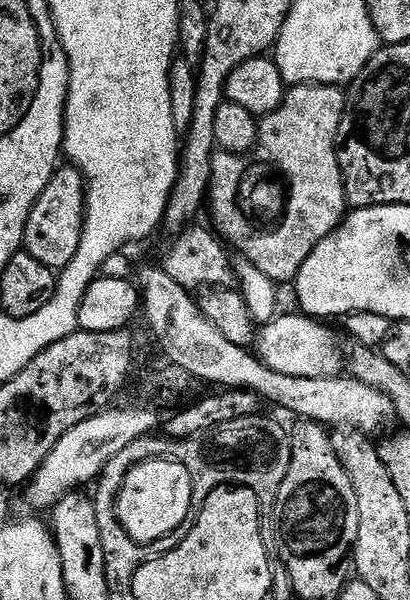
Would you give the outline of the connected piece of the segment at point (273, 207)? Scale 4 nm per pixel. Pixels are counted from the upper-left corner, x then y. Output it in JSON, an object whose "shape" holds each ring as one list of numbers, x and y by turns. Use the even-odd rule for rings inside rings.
{"shape":[[294,85,274,113,260,118,257,142,250,156,214,152,211,175,207,178,212,224,216,232,234,250,237,248,244,260,255,263,267,279,278,283,296,282,307,255,315,251,324,237,335,232,347,216,343,175,337,158,337,132,341,112,345,110,345,95,346,90,340,85]]}

